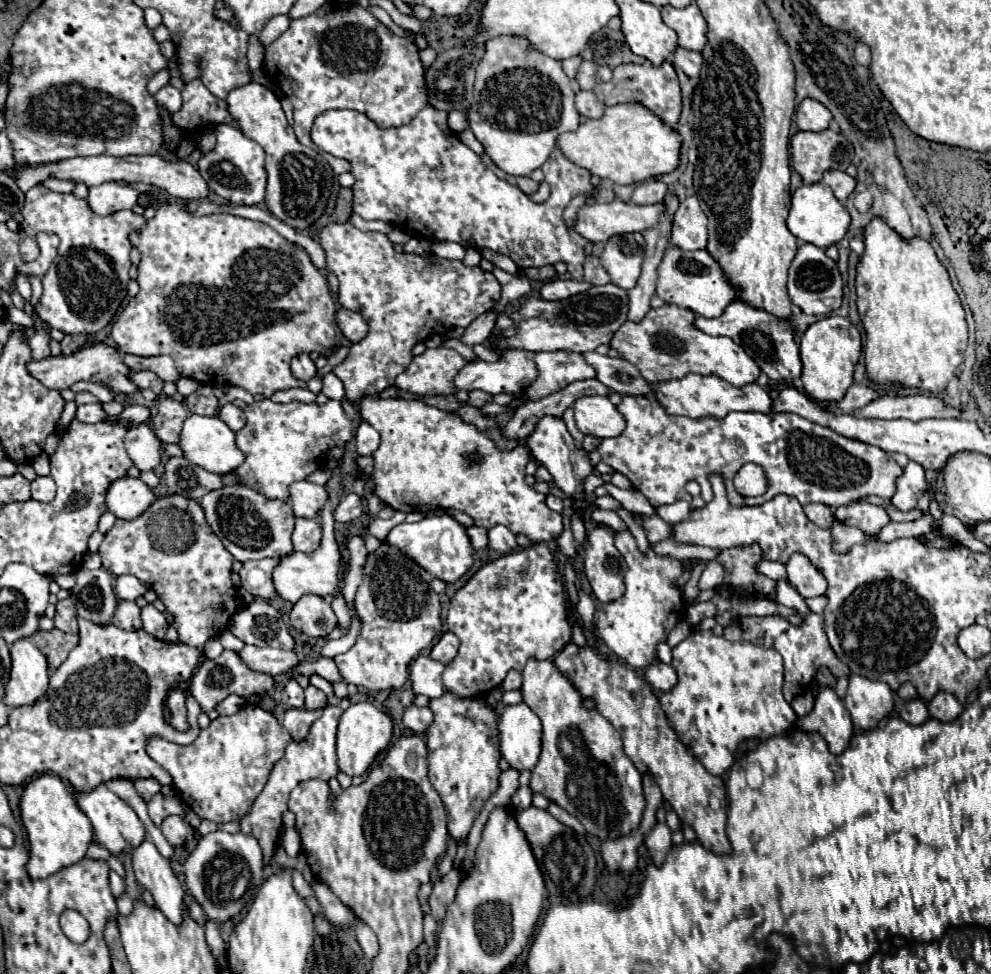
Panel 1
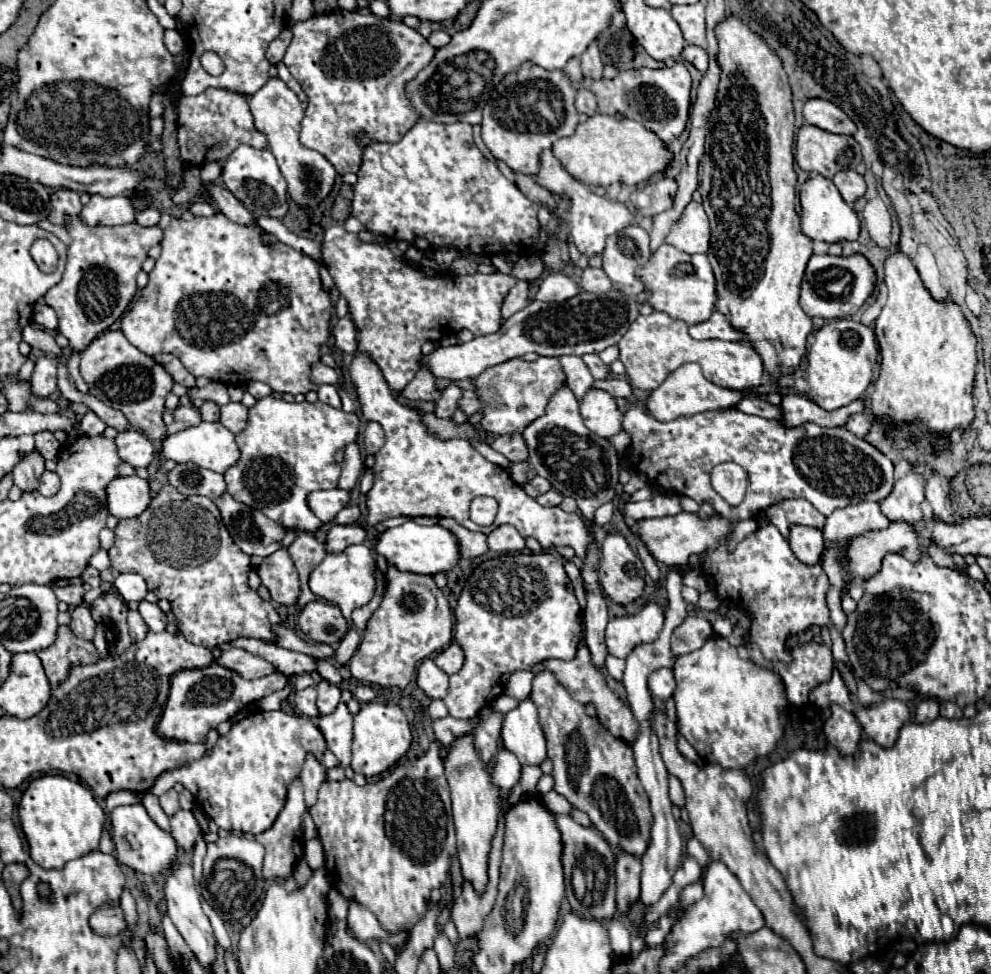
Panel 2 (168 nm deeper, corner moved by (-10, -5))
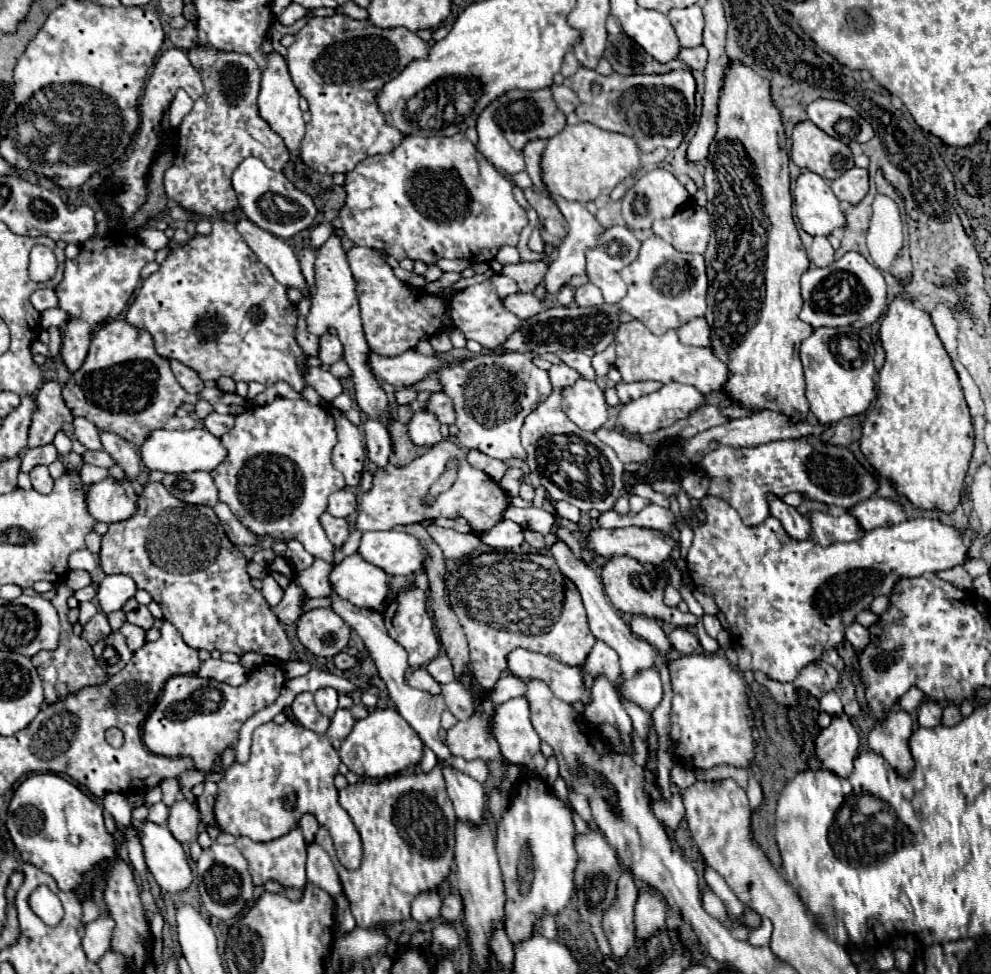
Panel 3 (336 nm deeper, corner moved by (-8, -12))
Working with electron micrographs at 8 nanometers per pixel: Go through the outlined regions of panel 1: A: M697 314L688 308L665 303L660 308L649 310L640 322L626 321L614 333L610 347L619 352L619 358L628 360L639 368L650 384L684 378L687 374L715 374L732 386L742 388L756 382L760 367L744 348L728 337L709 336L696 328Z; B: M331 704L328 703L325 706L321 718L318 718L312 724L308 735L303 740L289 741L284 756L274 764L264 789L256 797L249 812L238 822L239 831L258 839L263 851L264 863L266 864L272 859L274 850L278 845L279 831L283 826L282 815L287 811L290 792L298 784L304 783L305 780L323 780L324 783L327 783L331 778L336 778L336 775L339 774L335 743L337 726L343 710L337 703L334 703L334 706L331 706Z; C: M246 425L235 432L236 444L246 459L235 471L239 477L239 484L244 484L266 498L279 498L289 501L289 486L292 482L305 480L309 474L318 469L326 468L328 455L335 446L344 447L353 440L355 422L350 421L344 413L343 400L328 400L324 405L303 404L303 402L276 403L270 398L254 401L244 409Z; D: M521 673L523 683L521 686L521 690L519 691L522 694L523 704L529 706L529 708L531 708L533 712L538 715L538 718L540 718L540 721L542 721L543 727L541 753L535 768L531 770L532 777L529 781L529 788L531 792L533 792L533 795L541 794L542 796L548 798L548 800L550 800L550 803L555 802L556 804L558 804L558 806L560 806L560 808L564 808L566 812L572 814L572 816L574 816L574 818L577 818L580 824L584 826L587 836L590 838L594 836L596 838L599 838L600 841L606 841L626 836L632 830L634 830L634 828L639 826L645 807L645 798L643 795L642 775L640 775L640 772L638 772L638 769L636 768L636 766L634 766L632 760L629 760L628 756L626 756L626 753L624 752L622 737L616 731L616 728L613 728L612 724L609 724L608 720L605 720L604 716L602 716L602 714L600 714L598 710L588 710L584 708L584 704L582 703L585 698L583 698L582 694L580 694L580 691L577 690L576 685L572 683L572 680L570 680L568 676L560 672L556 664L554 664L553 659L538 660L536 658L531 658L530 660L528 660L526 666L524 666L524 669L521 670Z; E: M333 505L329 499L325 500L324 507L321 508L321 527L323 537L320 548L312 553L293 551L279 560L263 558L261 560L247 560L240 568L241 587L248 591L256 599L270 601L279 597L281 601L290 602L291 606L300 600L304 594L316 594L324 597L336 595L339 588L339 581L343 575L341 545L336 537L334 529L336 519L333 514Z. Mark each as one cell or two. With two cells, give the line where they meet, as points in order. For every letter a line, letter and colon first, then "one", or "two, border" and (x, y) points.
A: one
B: one
C: one
D: one
E: two, border (278, 560), (271, 571), (271, 580), (277, 596)

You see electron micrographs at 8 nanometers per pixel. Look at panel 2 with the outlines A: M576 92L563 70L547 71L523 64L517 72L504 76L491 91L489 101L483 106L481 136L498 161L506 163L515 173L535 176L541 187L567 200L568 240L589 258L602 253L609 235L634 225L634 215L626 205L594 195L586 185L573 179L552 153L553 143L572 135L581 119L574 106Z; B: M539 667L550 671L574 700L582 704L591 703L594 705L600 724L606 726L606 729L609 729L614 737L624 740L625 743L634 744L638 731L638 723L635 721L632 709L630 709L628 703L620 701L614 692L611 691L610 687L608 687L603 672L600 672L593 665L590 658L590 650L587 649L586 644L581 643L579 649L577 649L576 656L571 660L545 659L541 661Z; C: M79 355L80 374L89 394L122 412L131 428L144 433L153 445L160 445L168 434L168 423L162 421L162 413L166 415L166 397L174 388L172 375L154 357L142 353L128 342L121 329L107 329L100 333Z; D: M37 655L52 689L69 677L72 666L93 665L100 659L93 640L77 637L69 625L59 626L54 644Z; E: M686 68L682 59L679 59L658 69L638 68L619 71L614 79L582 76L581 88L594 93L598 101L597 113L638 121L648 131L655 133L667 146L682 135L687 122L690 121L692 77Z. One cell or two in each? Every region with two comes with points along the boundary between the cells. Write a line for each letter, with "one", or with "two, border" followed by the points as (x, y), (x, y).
A: two, border (550, 149), (544, 148), (539, 153), (538, 168), (535, 175)
B: one
C: one
D: one
E: one

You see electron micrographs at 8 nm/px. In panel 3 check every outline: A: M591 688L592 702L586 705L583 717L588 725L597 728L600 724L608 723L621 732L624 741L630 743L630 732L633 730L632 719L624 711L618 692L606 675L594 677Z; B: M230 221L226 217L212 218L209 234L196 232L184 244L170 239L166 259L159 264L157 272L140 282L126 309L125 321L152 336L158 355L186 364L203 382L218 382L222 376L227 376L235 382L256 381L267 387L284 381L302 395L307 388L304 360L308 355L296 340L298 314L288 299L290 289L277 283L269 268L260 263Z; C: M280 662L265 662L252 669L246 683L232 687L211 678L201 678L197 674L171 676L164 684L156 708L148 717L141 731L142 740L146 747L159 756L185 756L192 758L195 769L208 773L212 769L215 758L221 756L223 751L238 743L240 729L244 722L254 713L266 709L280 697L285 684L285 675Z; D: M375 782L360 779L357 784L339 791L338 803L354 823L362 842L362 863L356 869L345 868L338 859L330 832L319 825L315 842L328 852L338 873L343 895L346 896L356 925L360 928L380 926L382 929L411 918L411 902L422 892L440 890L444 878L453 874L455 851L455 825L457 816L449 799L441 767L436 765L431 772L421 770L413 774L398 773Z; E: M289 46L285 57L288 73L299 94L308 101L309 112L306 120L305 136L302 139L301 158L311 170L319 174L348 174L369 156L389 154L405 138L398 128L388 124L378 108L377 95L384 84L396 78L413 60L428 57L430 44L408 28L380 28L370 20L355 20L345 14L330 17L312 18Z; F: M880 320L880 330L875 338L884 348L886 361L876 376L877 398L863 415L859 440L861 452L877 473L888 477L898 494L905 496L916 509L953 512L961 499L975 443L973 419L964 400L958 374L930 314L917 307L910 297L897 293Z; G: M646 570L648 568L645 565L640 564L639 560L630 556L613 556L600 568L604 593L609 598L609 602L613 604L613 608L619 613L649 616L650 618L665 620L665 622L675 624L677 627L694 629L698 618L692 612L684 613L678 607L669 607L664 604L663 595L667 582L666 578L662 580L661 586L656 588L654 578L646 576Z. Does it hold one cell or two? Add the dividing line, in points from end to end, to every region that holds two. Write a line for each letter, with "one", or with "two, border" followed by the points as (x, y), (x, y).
A: one
B: one
C: one
D: one
E: one
F: one
G: one

